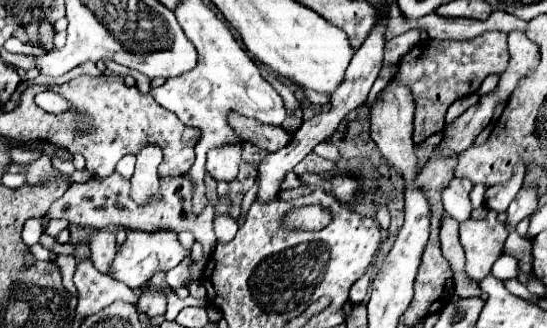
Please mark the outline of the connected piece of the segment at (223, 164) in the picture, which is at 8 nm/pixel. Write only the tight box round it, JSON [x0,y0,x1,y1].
[207,145,241,181]

